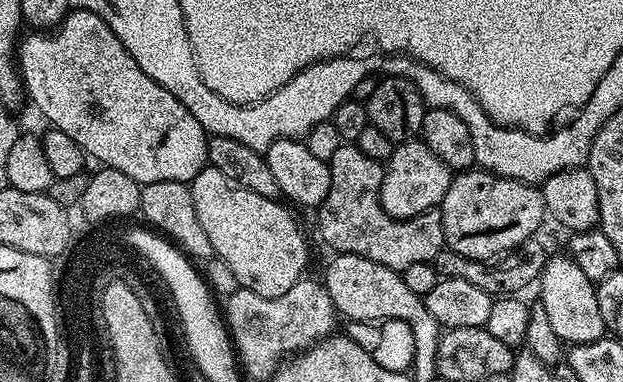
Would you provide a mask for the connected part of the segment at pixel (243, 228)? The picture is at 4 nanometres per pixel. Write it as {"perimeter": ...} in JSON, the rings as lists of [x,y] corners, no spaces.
{"perimeter":[[[205,167],[203,171],[190,182],[194,211],[198,211],[198,223],[202,223],[202,231],[206,231],[206,239],[210,239],[213,254],[231,267],[237,282],[243,288],[254,291],[263,297],[286,295],[296,281],[305,276],[304,268],[308,265],[308,241],[283,200],[275,197],[263,197],[254,191],[244,189],[231,181],[221,169]]]}

